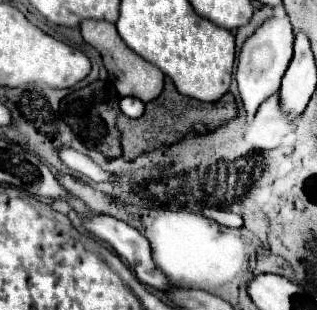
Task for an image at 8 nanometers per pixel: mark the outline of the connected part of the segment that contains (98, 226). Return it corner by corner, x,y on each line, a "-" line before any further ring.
106,214
82,220
90,232
94,232
102,242
114,248
114,252
130,264
130,268
134,270
134,274
142,284
154,286
164,292
176,290
176,286
172,286
172,282
164,276
164,272
154,264
150,242
136,228

